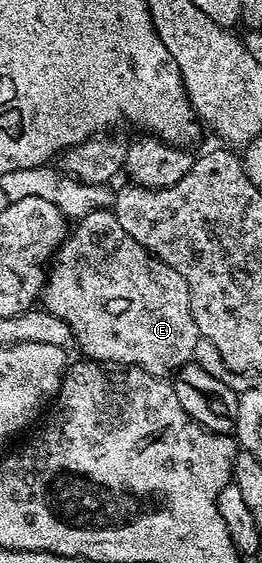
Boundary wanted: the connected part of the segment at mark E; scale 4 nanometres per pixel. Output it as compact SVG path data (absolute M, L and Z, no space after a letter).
M112 210L87 213L81 219L76 220L74 227L77 228L74 231L72 228L68 232L67 238L61 244L55 256L55 262L48 272L43 292L43 307L44 310L55 313L55 317L63 317L63 321L67 321L67 325L71 325L77 347L79 351L85 354L82 356L86 360L102 365L120 365L122 368L142 367L144 371L150 371L152 375L158 377L165 377L170 373L175 373L182 365L190 362L193 358L195 341L199 336L195 325L195 317L191 317L191 297L187 289L187 281L183 281L183 277L179 273L175 273L175 269L171 269L171 265L167 265L161 259L156 259L150 253L148 247L139 245L139 241L135 241L135 237L131 237L131 233L126 233L123 230L123 225L119 225L119 221L114 217Z

